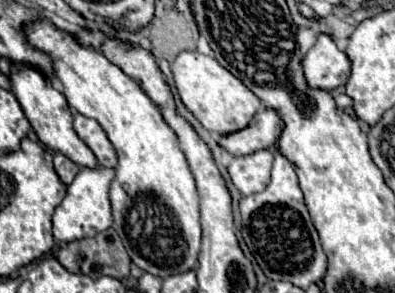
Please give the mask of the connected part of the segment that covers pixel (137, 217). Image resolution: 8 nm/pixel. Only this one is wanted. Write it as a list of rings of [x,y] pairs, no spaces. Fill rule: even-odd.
[[[49,17],[27,23],[23,31],[31,47],[53,59],[53,73],[63,83],[69,107],[95,119],[117,151],[119,165],[109,189],[115,219],[113,229],[127,247],[131,261],[159,277],[193,269],[201,245],[199,193],[175,131],[119,65],[107,61],[101,51],[81,45],[71,31],[57,27]]]

